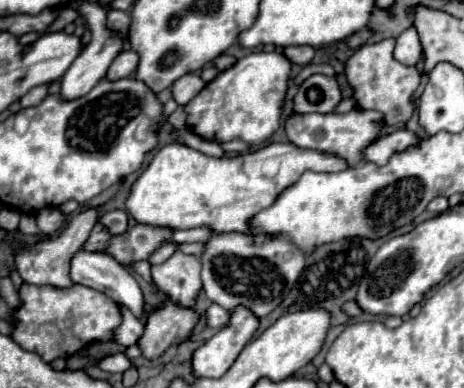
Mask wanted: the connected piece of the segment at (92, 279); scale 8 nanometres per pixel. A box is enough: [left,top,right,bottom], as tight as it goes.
[70,249,144,317]

